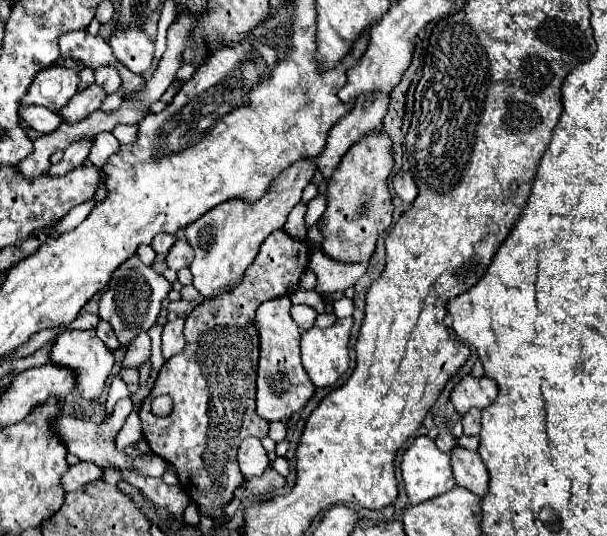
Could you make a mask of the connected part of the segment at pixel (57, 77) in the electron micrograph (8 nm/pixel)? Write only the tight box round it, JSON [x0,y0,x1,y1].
[19,65,79,111]

